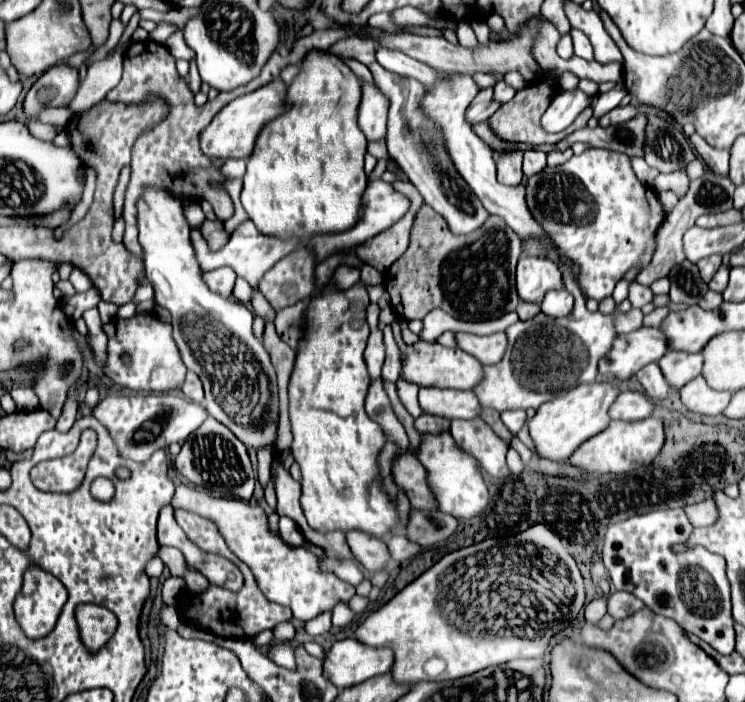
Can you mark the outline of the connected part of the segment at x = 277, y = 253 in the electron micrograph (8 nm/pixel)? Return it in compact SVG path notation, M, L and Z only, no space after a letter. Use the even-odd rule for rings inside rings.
M250 220L244 221L237 230L231 234L229 242L217 250L217 252L211 252L207 250L207 244L203 242L203 237L199 229L191 230L191 242L195 246L195 252L197 252L197 258L199 258L199 264L205 268L205 270L215 270L215 268L221 268L221 266L231 266L237 276L243 276L251 286L253 290L257 290L255 282L259 282L259 278L275 264L279 262L279 258L287 256L293 248L295 248L295 242L279 242L279 238L263 238L263 234L259 234L255 230L255 225Z

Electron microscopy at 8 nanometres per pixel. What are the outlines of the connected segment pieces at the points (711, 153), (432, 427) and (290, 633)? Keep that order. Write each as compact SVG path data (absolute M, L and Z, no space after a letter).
M697 132L689 136L693 148L699 152L699 156L707 162L707 166L717 172L717 174L729 174L729 150L719 150L719 148L713 148L709 146Z
M421 414L415 422L415 428L423 434L441 434L449 430L451 420L447 418L439 418L439 416L429 416L429 414Z
M283 622L279 626L273 628L273 634L275 634L275 640L277 642L285 642L285 640L293 640L295 638L295 628L291 622Z

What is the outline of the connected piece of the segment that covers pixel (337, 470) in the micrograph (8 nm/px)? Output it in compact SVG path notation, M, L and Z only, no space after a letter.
M359 282L349 290L327 290L327 294L319 294L319 298L311 298L311 326L307 328L307 338L303 338L303 346L297 350L295 370L289 384L289 412L293 426L293 458L301 466L303 474L303 496L301 506L309 526L321 534L329 534L335 530L351 532L359 530L379 540L391 536L393 528L399 526L397 504L383 490L379 476L379 454L387 444L387 434L365 414L363 402L369 388L369 372L363 358L369 324L367 324L367 306L369 296L365 286Z

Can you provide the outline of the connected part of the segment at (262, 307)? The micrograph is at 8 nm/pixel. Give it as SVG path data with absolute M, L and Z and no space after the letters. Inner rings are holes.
M253 292L251 306L253 306L253 312L259 314L259 316L263 316L265 320L273 320L275 318L275 310L271 308L271 304L267 302L267 298L261 292Z

